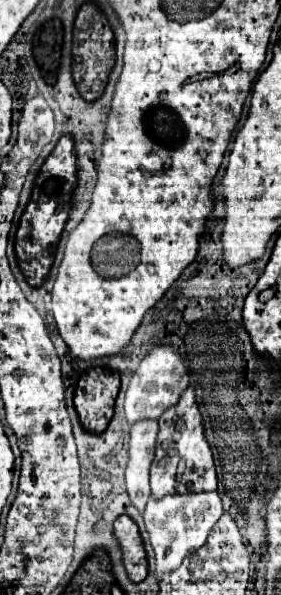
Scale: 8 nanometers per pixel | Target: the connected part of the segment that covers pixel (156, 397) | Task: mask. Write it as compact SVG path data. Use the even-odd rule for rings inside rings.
M156 346L152 348L146 358L140 362L138 370L134 372L130 386L126 390L126 402L124 402L124 412L130 424L138 420L158 420L168 408L178 404L182 392L188 388L190 378L188 372L182 364L182 358L174 348L170 346Z

